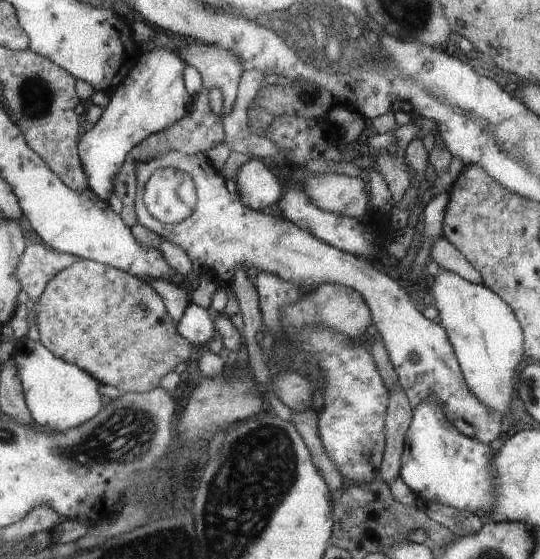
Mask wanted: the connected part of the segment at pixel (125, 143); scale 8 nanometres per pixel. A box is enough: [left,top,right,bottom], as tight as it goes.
[78,47,193,204]

